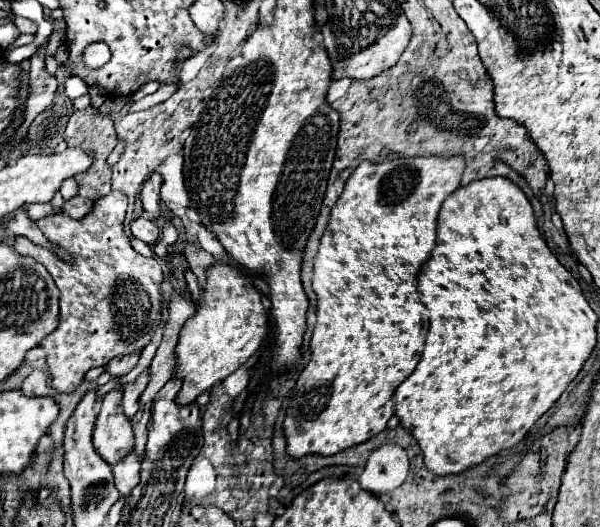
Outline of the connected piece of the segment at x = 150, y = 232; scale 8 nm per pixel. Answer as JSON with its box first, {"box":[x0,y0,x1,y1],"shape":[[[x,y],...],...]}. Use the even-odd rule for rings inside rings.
{"box":[131,217,159,245],"shape":[[[147,217],[135,219],[131,223],[131,233],[133,233],[133,237],[141,239],[147,245],[155,245],[159,241],[159,227],[157,227],[157,223],[153,223]]]}

